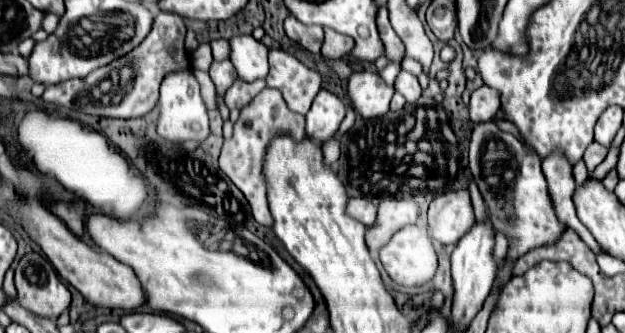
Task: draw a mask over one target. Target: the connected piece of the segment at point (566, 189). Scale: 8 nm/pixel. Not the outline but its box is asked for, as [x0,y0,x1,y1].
[543,150,605,254]

